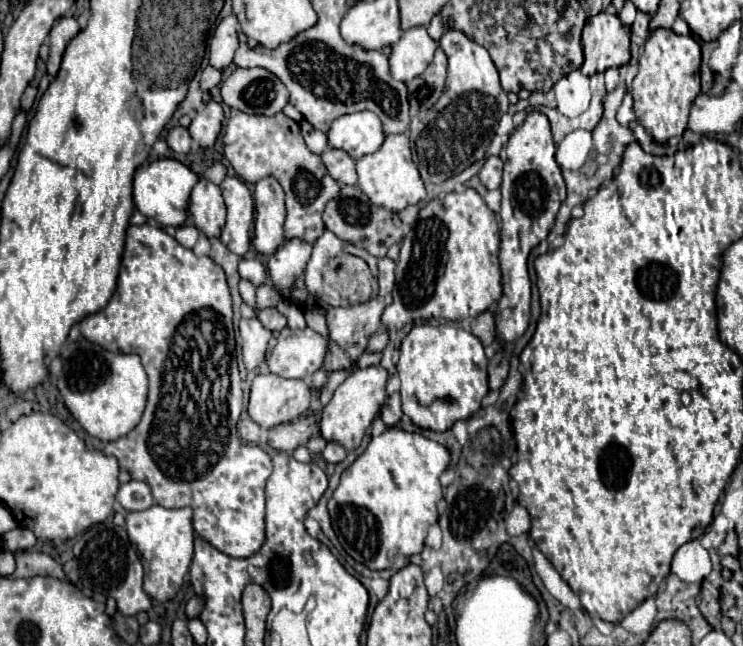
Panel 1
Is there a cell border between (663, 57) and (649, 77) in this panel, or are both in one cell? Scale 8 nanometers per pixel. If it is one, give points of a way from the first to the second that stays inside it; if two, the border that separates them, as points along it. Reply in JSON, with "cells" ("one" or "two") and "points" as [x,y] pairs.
{"cells":"one","points":[[658,76]]}

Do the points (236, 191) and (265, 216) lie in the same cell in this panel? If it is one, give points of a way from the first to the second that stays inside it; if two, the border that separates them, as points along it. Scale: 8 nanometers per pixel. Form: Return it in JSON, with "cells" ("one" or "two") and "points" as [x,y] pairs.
{"cells":"two","points":[[252,188],[253,199],[255,204],[255,218],[253,221],[253,227],[250,236],[250,244],[252,250]]}

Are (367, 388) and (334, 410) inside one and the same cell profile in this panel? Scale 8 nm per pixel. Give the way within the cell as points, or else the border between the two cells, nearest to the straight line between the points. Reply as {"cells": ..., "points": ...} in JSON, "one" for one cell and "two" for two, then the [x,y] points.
{"cells":"one","points":[[350,395]]}

